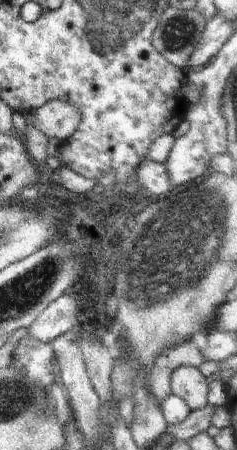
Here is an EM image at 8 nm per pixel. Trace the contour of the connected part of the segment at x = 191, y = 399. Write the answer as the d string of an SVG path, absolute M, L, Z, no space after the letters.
M178 366L170 374L171 393L180 396L190 410L198 410L208 405L208 379L197 367Z

